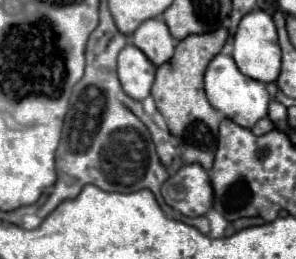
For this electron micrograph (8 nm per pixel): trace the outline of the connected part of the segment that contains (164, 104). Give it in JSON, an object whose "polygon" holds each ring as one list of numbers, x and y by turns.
{"polygon":[[218,27,212,33,184,37,182,41,178,41,174,57,156,69,156,81,152,85,152,97,156,101,158,111,166,119,170,133,176,139,180,139,180,151,184,163,198,163,206,171,210,171,214,161,218,145,218,125,224,119,224,115,208,103,202,79,206,65,212,61,216,53,220,53,226,37,228,31,224,27]]}

